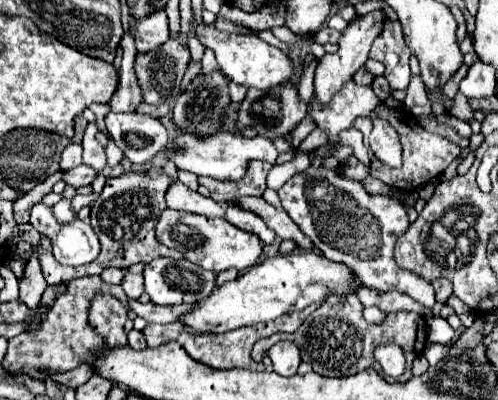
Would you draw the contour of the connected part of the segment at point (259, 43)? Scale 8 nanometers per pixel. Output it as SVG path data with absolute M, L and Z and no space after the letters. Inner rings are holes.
M206 25L204 31L198 35L200 43L204 49L212 49L216 55L216 61L222 69L222 73L240 85L256 87L256 89L272 89L272 85L280 85L284 81L296 81L294 77L294 65L290 57L278 49L268 45L256 35L246 35L246 33L222 33L212 25Z

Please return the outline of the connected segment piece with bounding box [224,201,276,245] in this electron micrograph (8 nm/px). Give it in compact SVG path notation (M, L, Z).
M224 203L224 209L226 209L226 219L236 225L238 229L244 229L248 233L254 233L260 237L260 241L268 241L268 245L274 243L276 239L276 233L272 233L272 229L268 229L264 225L264 221L260 221L260 217L256 217L254 213L248 213L244 209L236 209L236 205L230 203Z

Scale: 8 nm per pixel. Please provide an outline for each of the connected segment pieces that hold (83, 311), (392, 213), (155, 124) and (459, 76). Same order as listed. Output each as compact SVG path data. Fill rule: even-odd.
M84 277L84 279L66 281L66 291L58 295L58 299L50 305L50 311L46 319L42 319L40 327L32 333L22 333L14 339L8 339L8 351L2 359L2 367L10 373L28 373L32 377L46 379L40 367L50 367L52 371L70 371L76 365L90 361L90 357L94 357L96 351L104 345L102 335L96 333L88 323L88 301L92 293L96 293L96 289L108 289L124 305L128 301L120 285L108 285L100 277Z
M314 157L304 173L294 175L280 191L280 201L290 219L312 239L324 257L344 263L364 287L378 291L400 291L424 307L436 303L432 285L414 273L400 269L394 261L396 239L406 233L410 221L404 205L394 195L370 195L356 179L342 177L336 169L322 167L324 157Z
M114 113L106 117L106 129L112 135L114 143L124 151L132 163L146 163L154 155L168 149L168 133L164 125L142 113Z
M462 65L460 69L448 80L446 85L441 89L442 95L448 99L453 99L458 91L460 81L465 77L469 66Z

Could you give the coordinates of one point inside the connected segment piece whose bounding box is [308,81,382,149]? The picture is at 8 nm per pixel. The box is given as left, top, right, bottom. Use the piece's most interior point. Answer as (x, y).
(352, 101)

